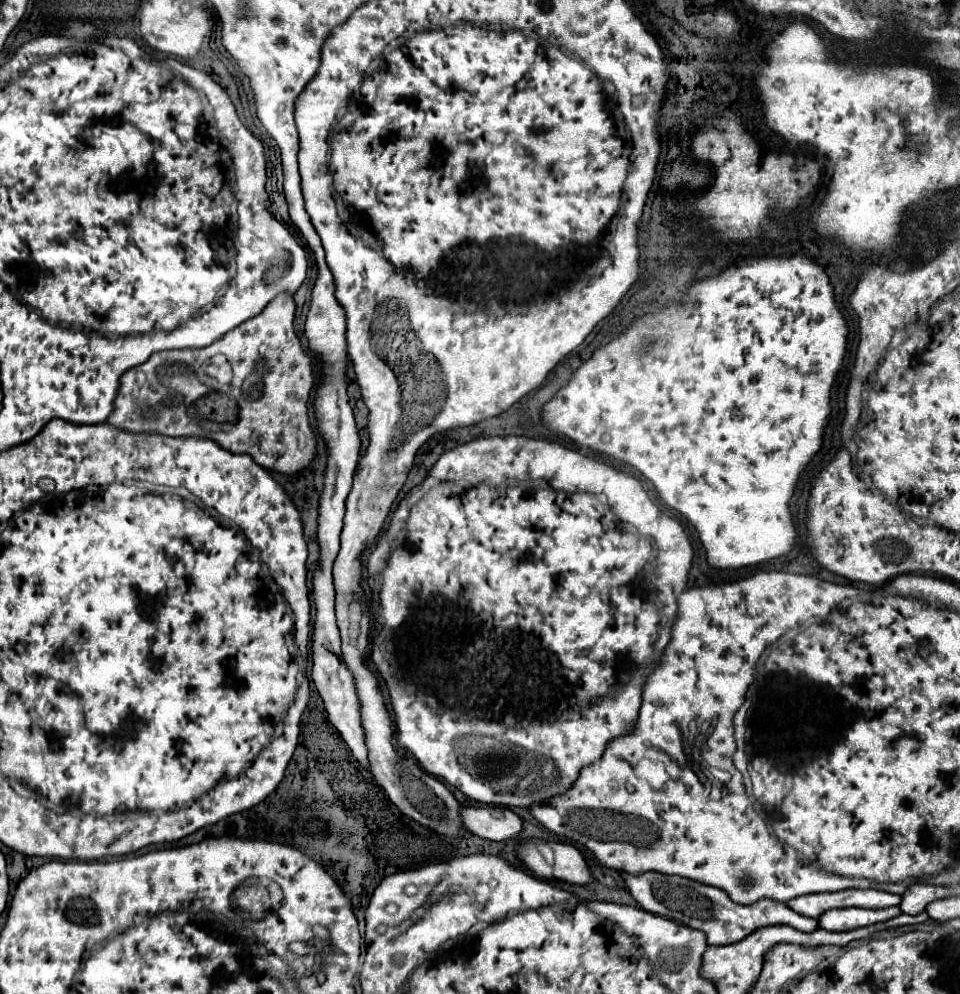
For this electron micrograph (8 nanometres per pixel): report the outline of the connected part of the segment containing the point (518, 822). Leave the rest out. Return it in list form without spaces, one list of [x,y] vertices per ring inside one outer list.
[[[464,807],[464,825],[470,833],[490,841],[518,839],[522,833],[522,819],[506,807]]]

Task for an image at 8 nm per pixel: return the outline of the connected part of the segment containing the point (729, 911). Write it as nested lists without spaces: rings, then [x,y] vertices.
[[[652,871],[644,875],[636,875],[636,877],[622,873],[622,877],[626,881],[630,895],[642,905],[644,911],[684,923],[692,929],[704,931],[708,937],[708,945],[714,945],[714,947],[738,943],[746,939],[750,933],[762,927],[770,927],[770,925],[790,925],[804,933],[812,933],[818,929],[816,919],[804,919],[802,915],[792,913],[786,903],[768,903],[768,899],[762,899],[760,903],[754,903],[752,907],[738,905],[738,903],[732,903],[722,889],[708,887],[708,885],[702,885],[684,877],[670,877],[670,875],[666,877],[662,873],[652,873]]]

